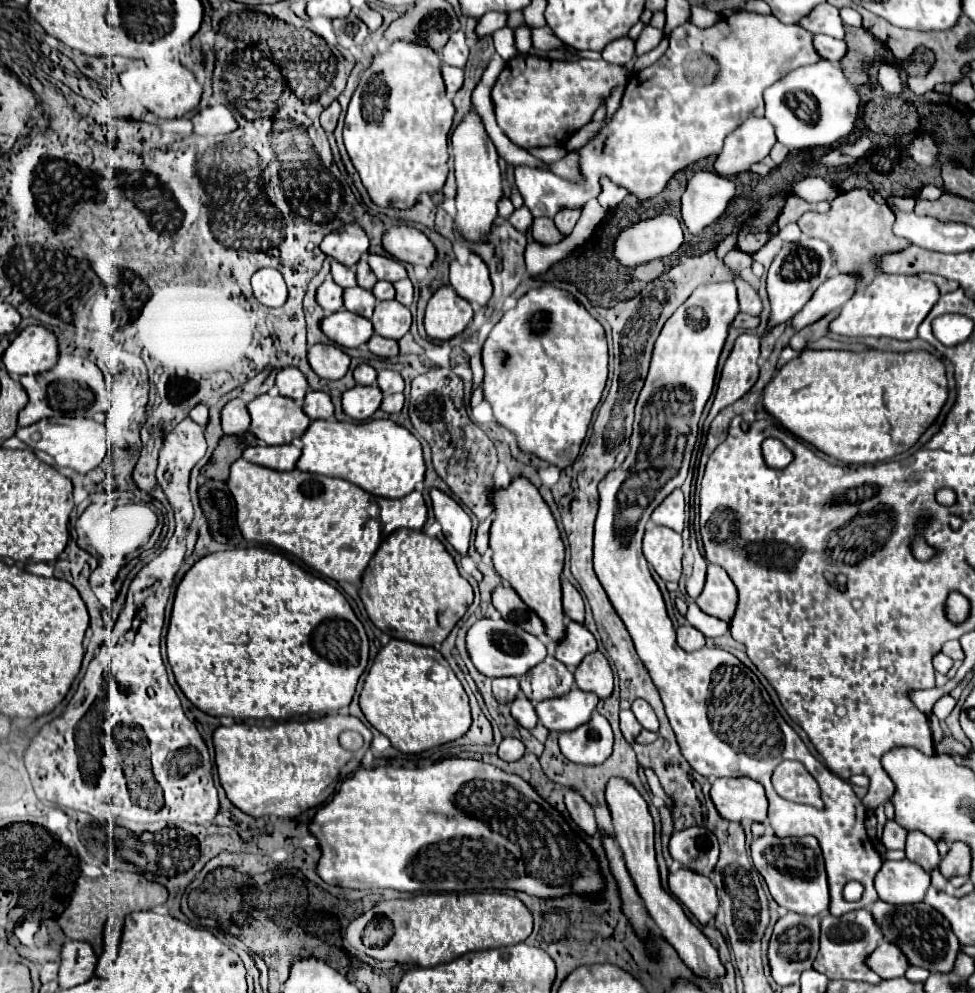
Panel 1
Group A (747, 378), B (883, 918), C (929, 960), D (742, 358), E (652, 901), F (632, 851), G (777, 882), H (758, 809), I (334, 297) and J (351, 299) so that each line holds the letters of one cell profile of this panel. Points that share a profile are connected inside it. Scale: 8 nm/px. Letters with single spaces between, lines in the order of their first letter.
A D
B C
E F
G
H
I
J

